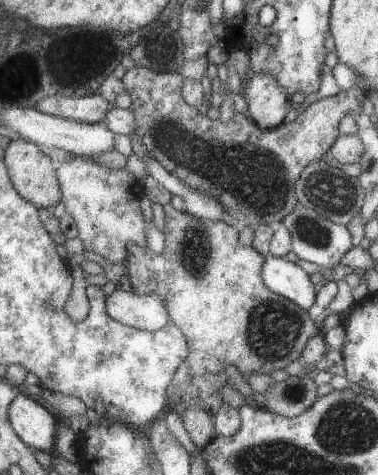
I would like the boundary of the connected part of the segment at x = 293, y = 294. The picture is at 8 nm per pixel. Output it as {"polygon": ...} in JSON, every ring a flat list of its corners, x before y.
{"polygon":[[264,257,260,270,263,284,283,298,294,302,300,309,306,310,313,304,315,288,309,281,309,275,297,264,286,257]]}

